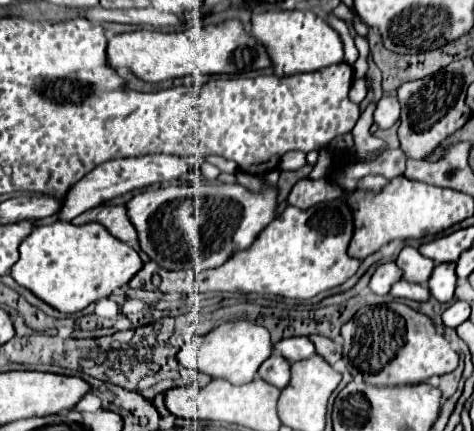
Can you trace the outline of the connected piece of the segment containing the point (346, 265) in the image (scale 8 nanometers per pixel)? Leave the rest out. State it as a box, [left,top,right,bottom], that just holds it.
[127,197,361,299]

